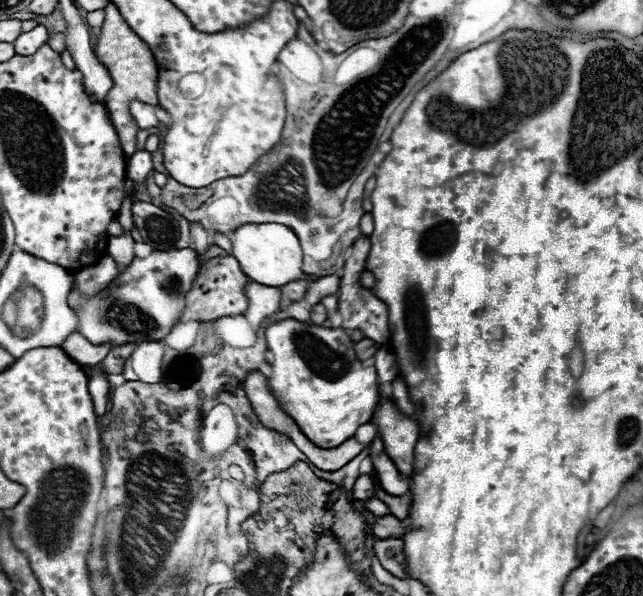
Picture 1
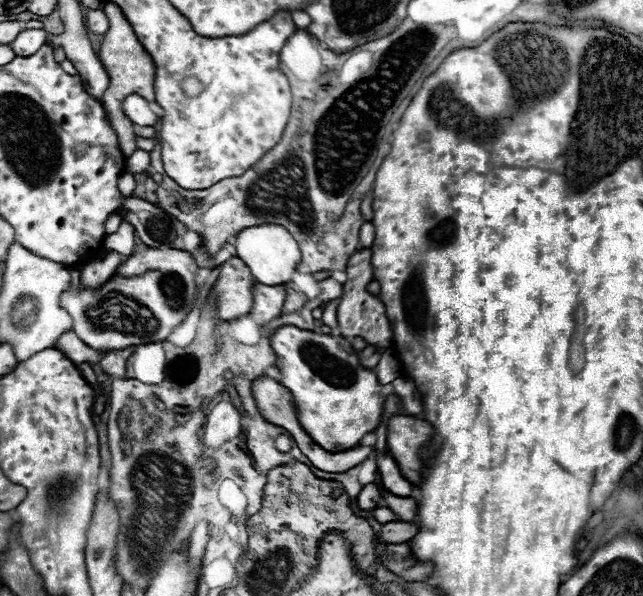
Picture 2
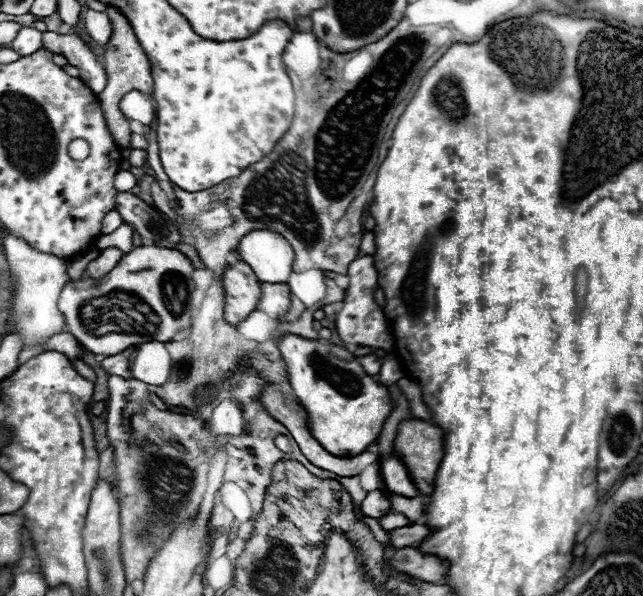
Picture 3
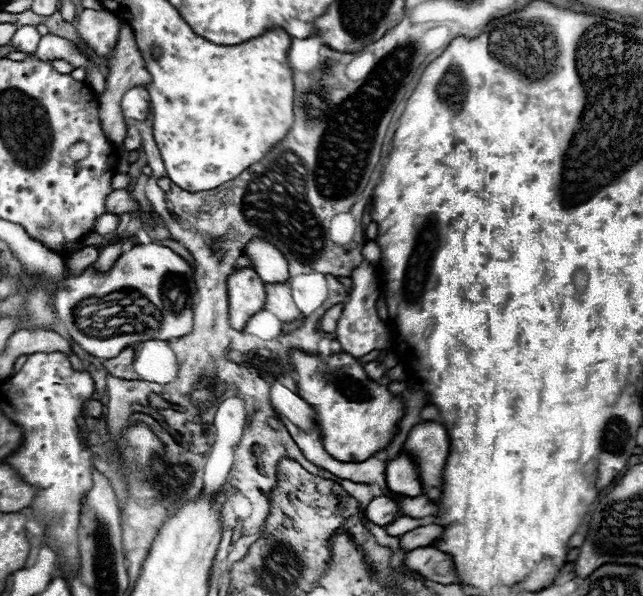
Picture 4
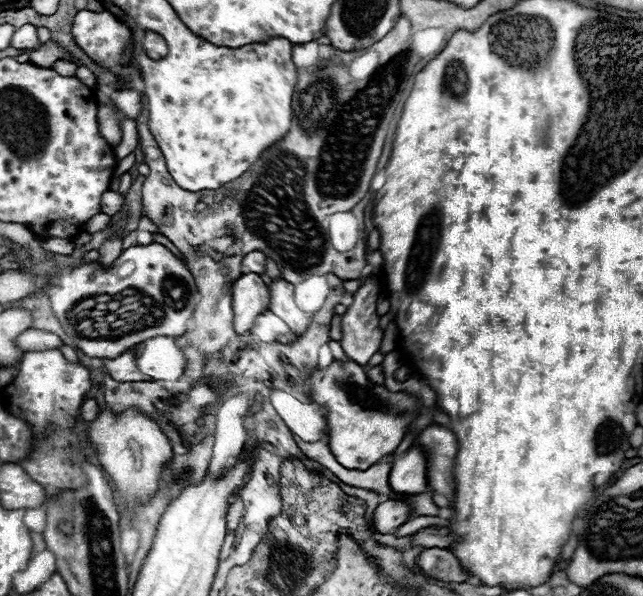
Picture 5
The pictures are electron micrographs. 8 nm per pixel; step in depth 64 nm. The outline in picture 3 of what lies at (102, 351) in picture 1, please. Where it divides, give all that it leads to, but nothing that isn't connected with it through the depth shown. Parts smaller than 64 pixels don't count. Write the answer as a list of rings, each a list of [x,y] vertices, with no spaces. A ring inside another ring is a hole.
[[[62,332],[62,334],[52,336],[46,342],[46,350],[58,350],[58,352],[66,354],[70,360],[76,360],[76,358],[82,358],[84,346],[80,346],[80,342],[70,332]]]

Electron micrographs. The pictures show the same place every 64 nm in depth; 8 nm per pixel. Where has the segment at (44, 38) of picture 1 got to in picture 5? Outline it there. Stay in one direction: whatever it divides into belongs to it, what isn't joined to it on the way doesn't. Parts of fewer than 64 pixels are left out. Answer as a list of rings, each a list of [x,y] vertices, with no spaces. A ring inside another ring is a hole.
[[[24,24],[20,28],[16,28],[12,40],[10,40],[10,46],[18,48],[18,50],[36,50],[38,48],[38,34],[36,34],[36,26],[32,24]]]

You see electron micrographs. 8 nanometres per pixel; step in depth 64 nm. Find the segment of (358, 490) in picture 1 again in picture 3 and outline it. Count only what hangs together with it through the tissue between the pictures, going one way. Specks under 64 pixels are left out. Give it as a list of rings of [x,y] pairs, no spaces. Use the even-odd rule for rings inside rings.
[[[372,490],[372,492],[368,492],[366,498],[362,500],[360,510],[362,510],[366,516],[380,518],[382,514],[390,512],[390,502],[388,502],[388,498],[386,498],[380,490]]]

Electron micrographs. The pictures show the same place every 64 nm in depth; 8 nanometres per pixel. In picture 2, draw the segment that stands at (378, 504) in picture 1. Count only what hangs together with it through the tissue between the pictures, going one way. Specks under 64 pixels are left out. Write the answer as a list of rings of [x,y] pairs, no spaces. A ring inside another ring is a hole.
[[[378,506],[378,508],[374,508],[372,510],[372,516],[380,522],[380,524],[384,524],[384,522],[390,522],[390,520],[400,520],[390,508],[386,508],[386,506]]]

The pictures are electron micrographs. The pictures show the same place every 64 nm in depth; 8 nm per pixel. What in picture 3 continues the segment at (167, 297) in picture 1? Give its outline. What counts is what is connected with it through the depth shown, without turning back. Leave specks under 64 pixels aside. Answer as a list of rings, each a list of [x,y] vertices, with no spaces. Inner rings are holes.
[[[138,246],[138,248],[134,248],[134,250],[132,250],[132,252],[128,252],[128,254],[124,254],[124,256],[122,256],[122,260],[120,260],[120,262],[118,262],[118,264],[116,264],[116,268],[114,268],[114,270],[112,270],[112,272],[110,272],[110,274],[108,274],[108,276],[104,276],[104,278],[102,278],[102,280],[90,280],[90,278],[82,278],[82,280],[78,280],[78,282],[68,282],[68,284],[66,284],[66,286],[64,286],[64,288],[62,288],[62,292],[60,292],[60,300],[58,300],[58,308],[60,308],[60,312],[62,312],[62,314],[64,314],[64,316],[66,316],[66,320],[68,320],[68,332],[70,332],[70,334],[74,334],[74,336],[76,336],[76,340],[78,340],[78,342],[80,342],[80,344],[82,344],[82,346],[84,346],[84,348],[86,348],[86,350],[88,350],[88,352],[92,352],[92,354],[102,354],[102,356],[112,356],[112,354],[118,354],[118,352],[122,352],[122,350],[126,350],[126,348],[130,348],[130,346],[134,346],[134,344],[142,344],[142,342],[150,342],[150,340],[158,340],[158,342],[170,342],[170,340],[172,340],[172,336],[174,336],[174,334],[176,334],[176,332],[178,332],[178,330],[182,330],[182,328],[186,328],[186,326],[188,326],[188,324],[190,324],[190,296],[192,296],[192,292],[194,292],[194,282],[192,282],[192,272],[194,272],[194,266],[192,266],[192,262],[190,262],[190,258],[186,258],[186,256],[184,256],[184,254],[182,254],[182,252],[178,252],[178,250],[170,250],[170,248],[160,248],[160,246]],[[100,296],[102,296],[102,298],[106,298],[106,300],[104,300],[104,304],[102,304],[102,306],[100,306],[100,308],[102,308],[102,312],[100,312],[100,314],[96,314],[96,312],[98,312],[98,308],[96,308],[96,306],[92,306],[92,304],[90,304],[90,302],[88,302],[88,300],[92,300],[92,298],[100,298]]]

